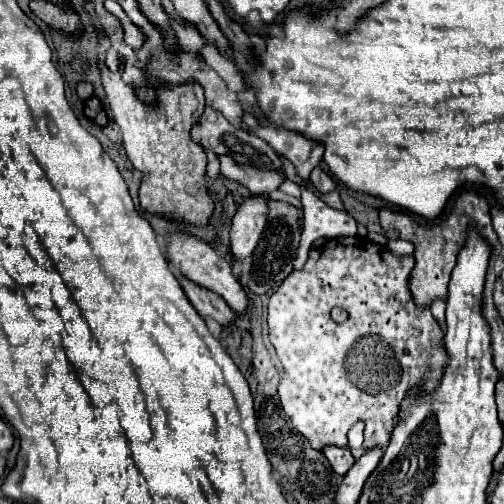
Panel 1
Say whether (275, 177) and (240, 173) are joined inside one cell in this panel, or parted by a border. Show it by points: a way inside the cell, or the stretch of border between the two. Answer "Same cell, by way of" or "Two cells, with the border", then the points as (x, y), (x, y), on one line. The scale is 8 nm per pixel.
Same cell, by way of (257, 174)

